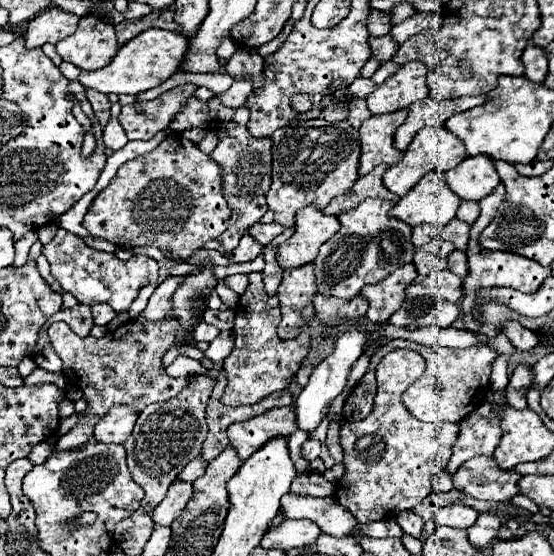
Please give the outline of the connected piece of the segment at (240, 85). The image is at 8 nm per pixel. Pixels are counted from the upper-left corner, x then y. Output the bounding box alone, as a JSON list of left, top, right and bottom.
[221,75,253,109]

